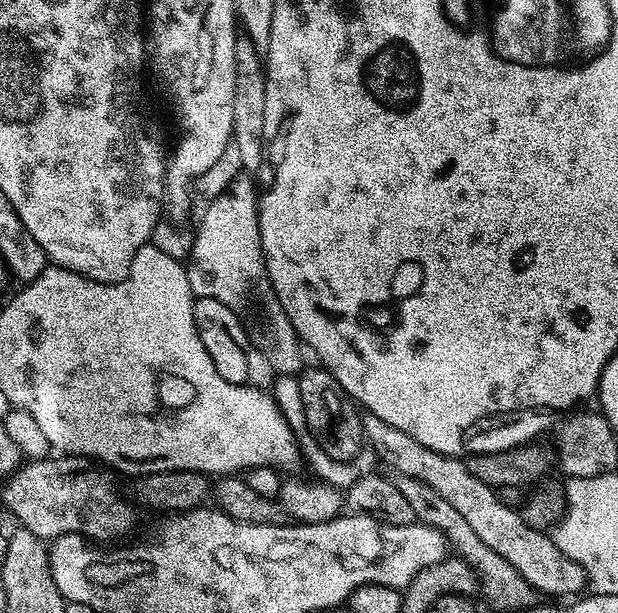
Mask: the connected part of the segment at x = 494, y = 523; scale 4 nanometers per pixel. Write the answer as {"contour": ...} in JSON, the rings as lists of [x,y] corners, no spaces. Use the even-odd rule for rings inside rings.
{"contour":[[[365,412],[362,417],[364,440],[400,477],[418,479],[426,483],[426,487],[434,487],[466,523],[470,523],[470,531],[486,543],[498,555],[506,559],[530,587],[539,594],[570,595],[579,594],[587,584],[584,568],[563,553],[555,540],[547,532],[530,527],[520,518],[513,506],[507,505],[500,498],[499,492],[492,489],[482,479],[474,479],[470,475],[467,464],[461,458],[447,457],[438,451],[430,451],[430,447],[422,447],[418,439],[410,439],[406,431],[398,431],[398,427],[390,427],[390,423],[382,423],[374,414]]]}

